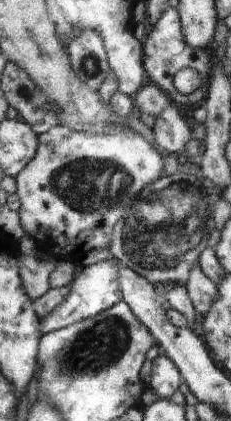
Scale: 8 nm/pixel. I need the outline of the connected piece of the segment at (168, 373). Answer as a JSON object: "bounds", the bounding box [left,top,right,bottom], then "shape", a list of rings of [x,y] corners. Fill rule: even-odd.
{"bounds":[149,354,183,399],"shape":[[[164,354],[153,360],[149,389],[161,399],[170,399],[183,383],[177,366]]]}

